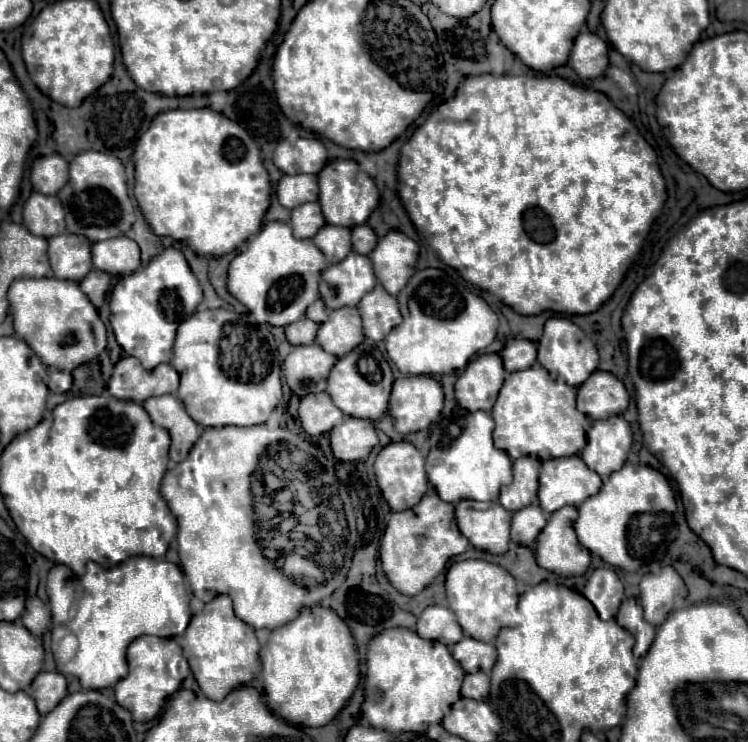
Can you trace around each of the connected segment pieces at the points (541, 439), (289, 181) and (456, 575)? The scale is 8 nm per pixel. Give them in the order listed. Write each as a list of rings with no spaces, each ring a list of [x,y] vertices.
[[[534,366],[522,372],[512,372],[504,380],[504,386],[498,394],[498,400],[492,410],[496,428],[494,428],[494,446],[506,450],[510,458],[520,456],[540,456],[540,460],[574,456],[587,444],[587,430],[591,427],[591,419],[576,409],[576,388],[568,386],[561,378],[550,378],[546,368]]]
[[[312,174],[282,176],[276,188],[276,196],[278,202],[290,210],[296,208],[298,204],[318,200],[318,178]]]
[[[462,560],[448,568],[445,578],[448,606],[454,610],[462,630],[482,642],[494,642],[500,628],[518,624],[518,590],[516,580],[496,564],[486,560]]]

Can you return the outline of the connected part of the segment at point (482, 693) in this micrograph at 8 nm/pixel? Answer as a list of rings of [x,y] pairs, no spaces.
[[[484,672],[466,674],[462,684],[462,696],[474,698],[474,700],[486,700],[490,692],[490,678]]]

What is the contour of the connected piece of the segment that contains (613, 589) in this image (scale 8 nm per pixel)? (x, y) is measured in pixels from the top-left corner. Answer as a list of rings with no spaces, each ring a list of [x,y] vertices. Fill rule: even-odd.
[[[598,568],[588,578],[582,594],[594,604],[602,620],[610,620],[620,608],[620,602],[624,598],[624,586],[614,568]]]

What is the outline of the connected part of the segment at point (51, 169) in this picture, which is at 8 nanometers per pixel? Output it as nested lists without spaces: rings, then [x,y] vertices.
[[[50,154],[34,160],[30,182],[36,192],[58,194],[62,184],[66,184],[68,162],[60,154]]]

